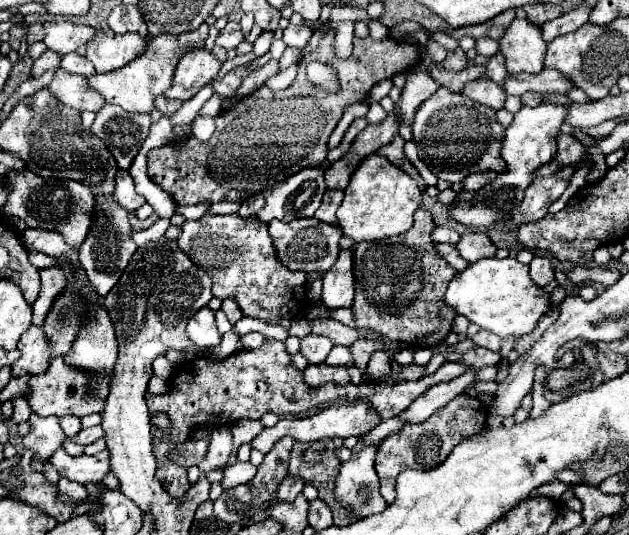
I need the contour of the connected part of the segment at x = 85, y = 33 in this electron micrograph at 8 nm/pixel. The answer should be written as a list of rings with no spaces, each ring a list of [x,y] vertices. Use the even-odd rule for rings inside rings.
[[[52,21],[52,23],[44,23],[42,25],[46,35],[44,35],[44,43],[48,49],[56,51],[60,57],[68,55],[68,53],[78,53],[84,55],[86,53],[86,41],[92,39],[92,35],[96,33],[96,29],[88,29],[86,25],[76,25],[76,23],[64,23],[64,21]]]

